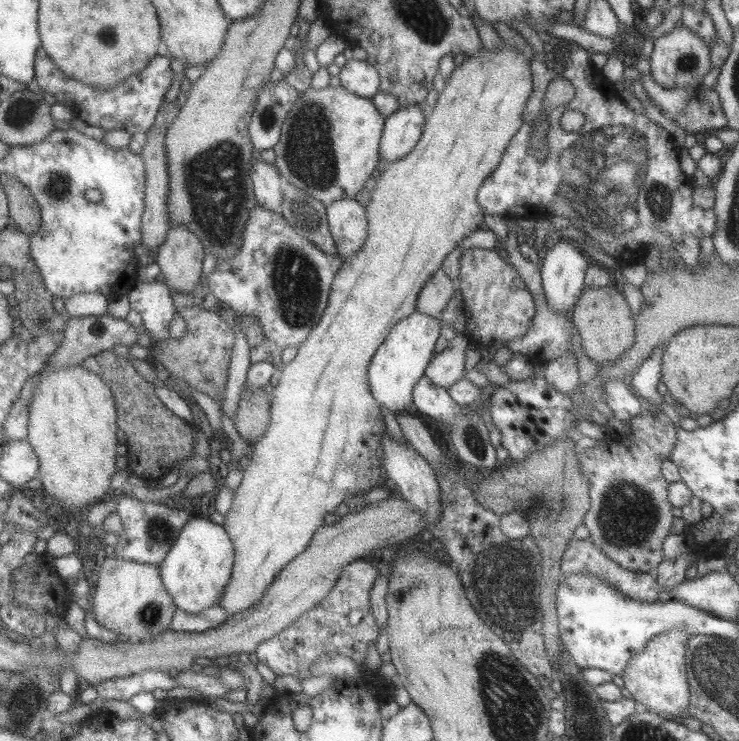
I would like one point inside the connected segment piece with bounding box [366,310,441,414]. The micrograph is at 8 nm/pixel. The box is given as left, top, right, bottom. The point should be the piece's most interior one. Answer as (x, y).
(400, 360)

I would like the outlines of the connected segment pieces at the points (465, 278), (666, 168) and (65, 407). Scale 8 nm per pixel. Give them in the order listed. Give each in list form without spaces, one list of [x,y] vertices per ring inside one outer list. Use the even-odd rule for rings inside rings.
[[[469,247],[460,254],[459,266],[459,291],[463,300],[463,315],[465,316],[464,332],[469,344],[477,346],[480,351],[484,347],[506,347],[506,342],[519,338],[525,334],[531,319],[535,314],[532,296],[527,290],[525,283],[517,275],[515,268],[509,262],[503,261],[497,255],[497,248],[487,250],[484,248]]]
[[[566,40],[557,43],[557,46],[567,48],[570,54],[569,60],[571,60],[571,63],[563,68],[558,67],[557,69],[549,69],[545,67],[545,63],[542,62],[541,59],[535,58],[532,61],[529,61],[529,68],[532,74],[532,87],[530,95],[527,97],[525,108],[523,108],[523,118],[525,118],[525,122],[521,124],[519,130],[515,132],[515,135],[511,136],[511,140],[509,140],[509,144],[507,144],[507,148],[505,148],[505,152],[503,152],[503,156],[501,156],[499,165],[489,174],[489,176],[487,176],[487,178],[485,178],[485,180],[483,180],[477,190],[476,202],[479,208],[481,208],[481,212],[483,214],[494,214],[499,216],[502,216],[502,214],[513,214],[513,216],[518,216],[521,222],[531,222],[537,217],[562,216],[570,222],[571,232],[582,237],[585,235],[590,236],[595,244],[598,244],[597,250],[602,250],[605,254],[609,254],[609,256],[612,256],[620,265],[629,265],[631,262],[636,261],[636,256],[639,256],[637,252],[645,252],[647,246],[649,246],[649,248],[655,246],[655,248],[658,248],[660,254],[663,254],[664,250],[673,248],[676,242],[681,242],[684,236],[694,236],[697,240],[701,240],[703,236],[711,236],[715,230],[715,213],[713,213],[711,209],[705,210],[703,208],[695,208],[695,206],[691,204],[693,190],[692,181],[691,178],[683,174],[679,168],[679,148],[674,143],[674,138],[671,134],[661,128],[660,125],[648,120],[647,117],[645,117],[645,114],[637,114],[636,112],[629,110],[622,103],[622,100],[619,100],[619,96],[615,94],[615,90],[609,90],[609,88],[603,84],[605,80],[603,80],[601,76],[597,78],[597,83],[595,84],[593,76],[597,76],[597,68],[591,64],[590,53],[585,51],[583,47],[573,41]],[[556,77],[563,77],[571,82],[574,86],[574,97],[568,103],[556,106],[546,114],[549,128],[547,128],[547,134],[545,134],[545,145],[547,145],[547,155],[549,156],[545,156],[543,162],[537,162],[535,156],[529,154],[529,120],[533,120],[533,108],[540,108],[542,106],[543,97],[549,81]],[[566,109],[579,111],[584,116],[584,124],[580,130],[565,132],[561,129],[561,126],[559,126],[560,116]]]
[[[79,364],[71,368],[50,368],[40,374],[29,403],[26,441],[38,458],[37,476],[41,480],[39,495],[50,496],[64,508],[64,514],[76,514],[84,504],[101,501],[109,490],[109,480],[115,474],[115,446],[117,446],[117,410],[115,400],[106,384]]]

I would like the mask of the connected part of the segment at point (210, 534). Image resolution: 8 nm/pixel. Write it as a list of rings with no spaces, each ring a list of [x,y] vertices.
[[[191,516],[158,564],[158,573],[176,609],[193,615],[217,605],[230,579],[233,561],[233,545],[224,527],[209,519]]]

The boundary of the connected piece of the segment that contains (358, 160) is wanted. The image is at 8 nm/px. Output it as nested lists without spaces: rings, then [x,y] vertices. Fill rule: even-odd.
[[[326,86],[321,89],[309,87],[298,94],[297,100],[287,113],[280,131],[275,150],[275,162],[279,176],[283,176],[297,190],[319,200],[324,206],[340,199],[355,199],[370,176],[376,174],[379,156],[379,140],[383,132],[385,116],[381,116],[373,106],[371,99],[355,96],[343,87]]]

